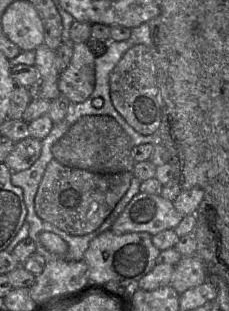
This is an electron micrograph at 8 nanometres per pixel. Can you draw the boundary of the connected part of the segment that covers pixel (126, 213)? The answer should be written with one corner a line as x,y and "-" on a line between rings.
139,192
117,217
111,230
116,234
147,232
153,236
163,230
175,229
183,216
185,215
175,209
173,202
163,198
161,195

